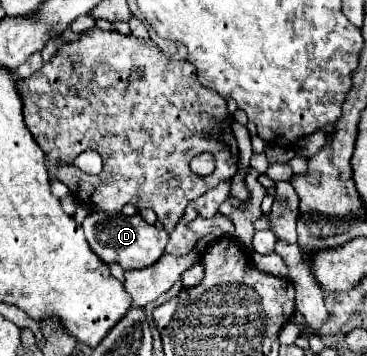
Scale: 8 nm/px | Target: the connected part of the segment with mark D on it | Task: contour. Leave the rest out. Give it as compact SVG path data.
M94 210L90 216L82 222L86 240L90 248L100 256L106 264L120 264L124 270L136 270L136 268L146 268L148 264L154 264L166 248L168 242L168 232L160 230L148 222L140 214L134 216L124 216L122 212L104 212L104 210Z

